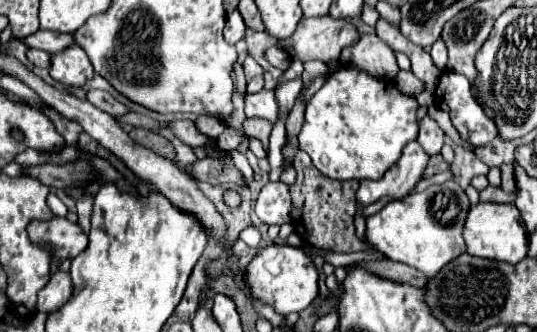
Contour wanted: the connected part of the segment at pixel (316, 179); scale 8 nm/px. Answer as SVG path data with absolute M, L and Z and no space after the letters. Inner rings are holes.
M298 152L294 158L294 170L298 174L296 182L290 186L292 196L292 224L296 234L316 248L328 248L332 252L358 252L364 250L354 234L354 214L356 214L356 188L358 180L332 180L320 174L306 152Z

